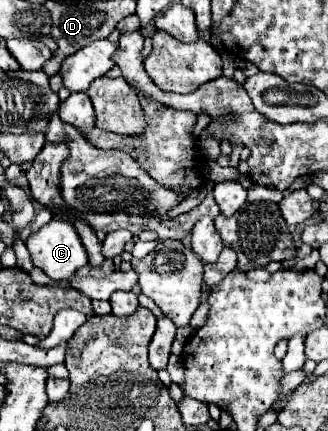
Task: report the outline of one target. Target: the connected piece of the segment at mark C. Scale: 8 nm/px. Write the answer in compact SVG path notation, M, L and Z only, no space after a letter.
M54 218L30 234L26 248L34 266L42 268L52 280L68 280L78 268L88 264L88 252L76 228L64 220Z

